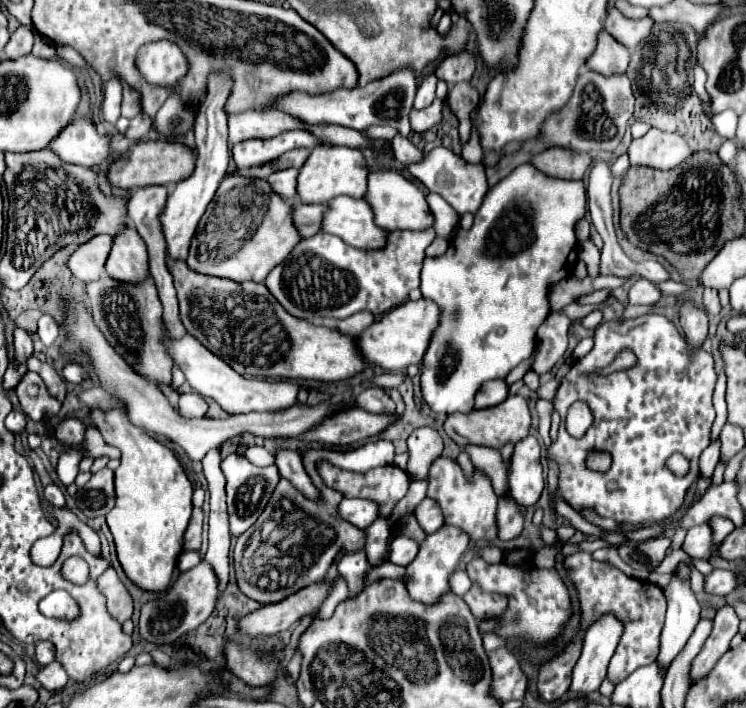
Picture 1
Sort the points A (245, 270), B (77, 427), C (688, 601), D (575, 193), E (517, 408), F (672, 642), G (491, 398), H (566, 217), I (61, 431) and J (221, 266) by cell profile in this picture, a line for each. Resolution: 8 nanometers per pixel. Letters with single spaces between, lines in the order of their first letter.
A J
B I
C F
D H
E
G

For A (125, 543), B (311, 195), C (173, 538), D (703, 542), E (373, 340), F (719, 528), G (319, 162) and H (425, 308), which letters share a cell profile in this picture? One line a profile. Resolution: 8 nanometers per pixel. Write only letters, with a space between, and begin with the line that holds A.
A C
B G
D
E H
F

